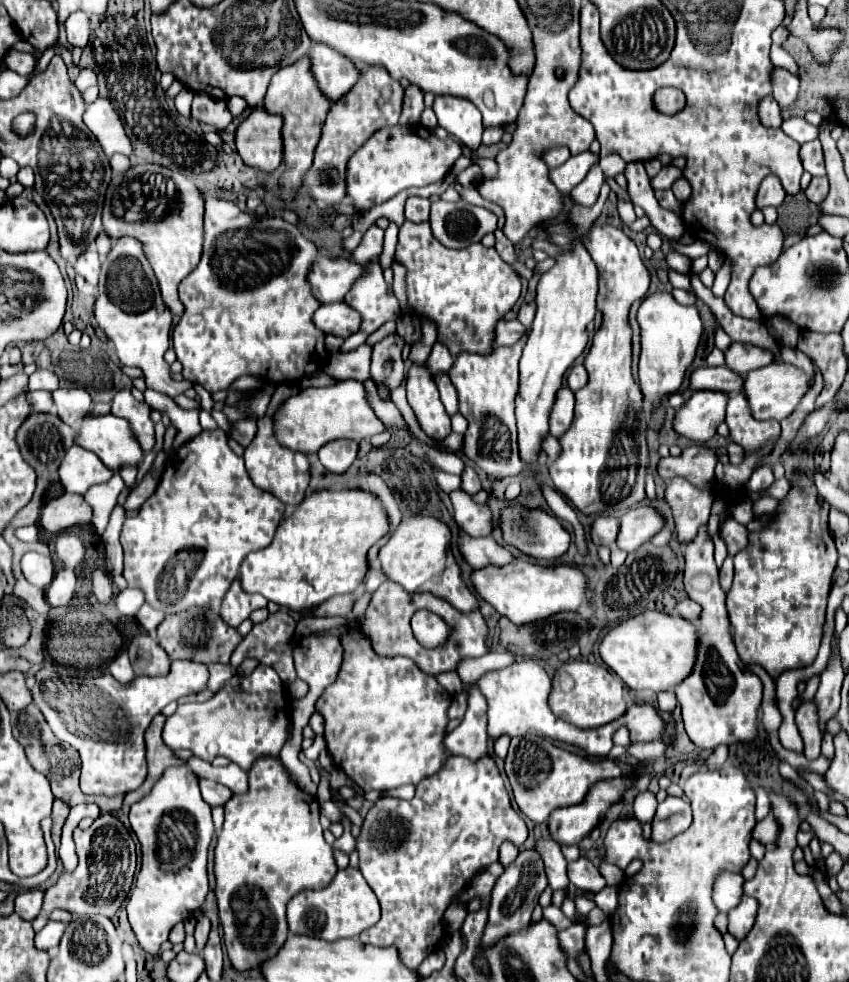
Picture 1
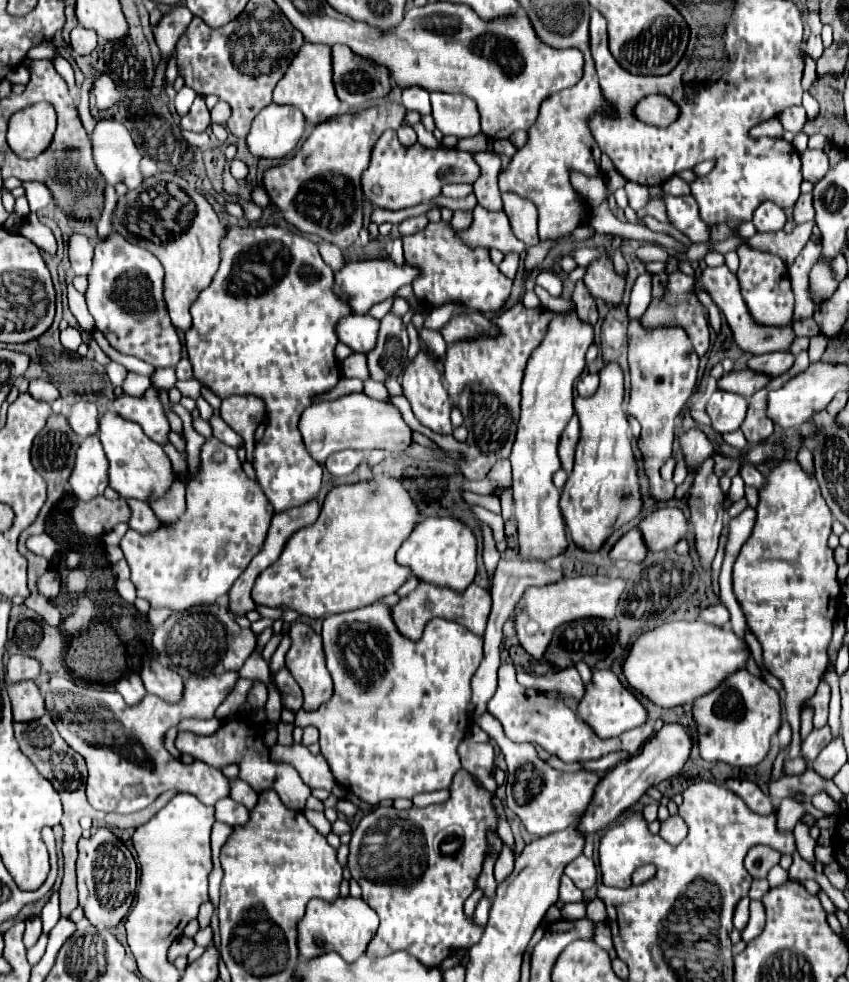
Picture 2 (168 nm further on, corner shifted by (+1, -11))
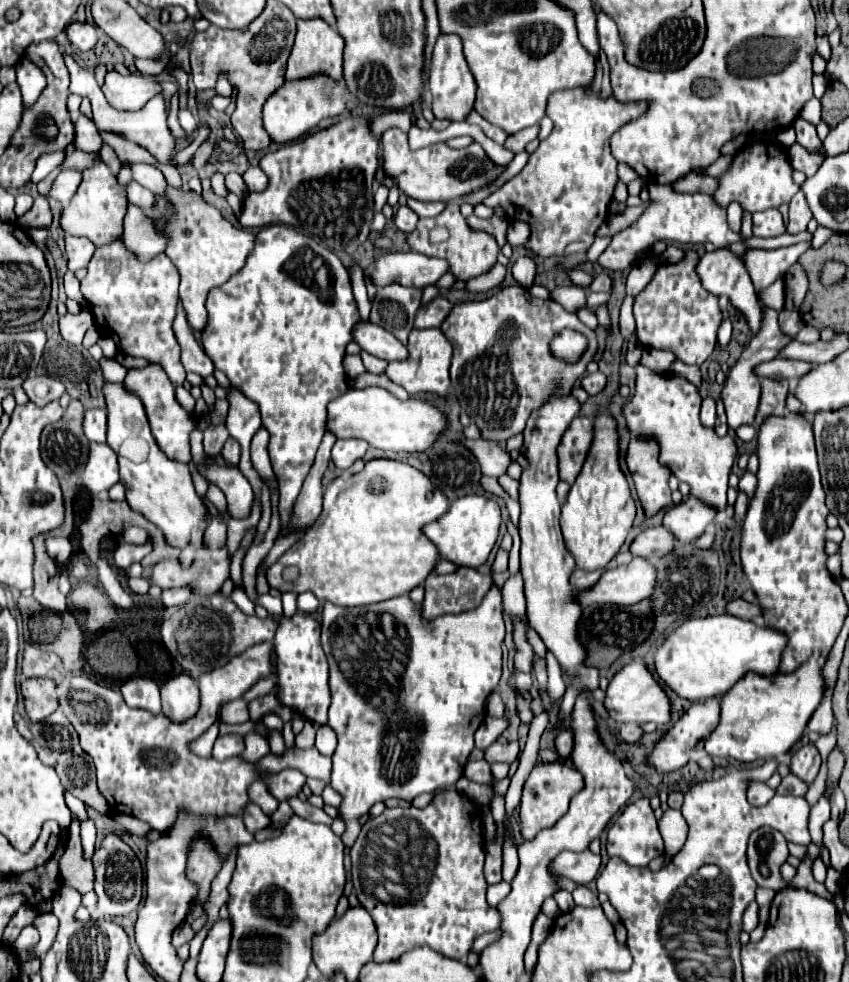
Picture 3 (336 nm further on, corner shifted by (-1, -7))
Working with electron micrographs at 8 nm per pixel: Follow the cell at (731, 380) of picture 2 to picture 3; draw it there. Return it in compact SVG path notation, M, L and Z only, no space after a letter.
M776 358L772 362L766 362L762 366L756 368L756 374L762 378L788 378L788 380L796 380L802 378L804 374L808 374L808 370L812 370L814 364L804 362L804 360L788 360L788 358Z

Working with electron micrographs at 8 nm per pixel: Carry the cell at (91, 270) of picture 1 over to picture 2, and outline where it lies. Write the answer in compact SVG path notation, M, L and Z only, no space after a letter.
M74 234L68 244L68 256L72 262L72 270L78 276L90 276L90 266L94 260L94 246L90 244L88 236Z

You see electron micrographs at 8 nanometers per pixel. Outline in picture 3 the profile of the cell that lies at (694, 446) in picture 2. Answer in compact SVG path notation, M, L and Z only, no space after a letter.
M706 396L704 402L702 402L702 412L700 412L700 418L702 418L702 424L712 428L714 426L714 420L716 420L716 400Z

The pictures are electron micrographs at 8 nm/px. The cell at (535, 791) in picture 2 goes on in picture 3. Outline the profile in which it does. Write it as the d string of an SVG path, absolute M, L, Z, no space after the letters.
M564 762L536 764L524 784L522 802L520 802L520 832L524 840L532 840L540 830L552 828L568 812L568 804L572 796L576 796L582 788L584 788L584 778L576 768Z

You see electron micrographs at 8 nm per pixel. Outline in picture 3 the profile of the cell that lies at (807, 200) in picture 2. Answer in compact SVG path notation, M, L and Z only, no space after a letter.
M802 192L794 194L794 198L790 202L790 210L788 210L788 226L786 226L786 230L790 234L804 232L810 220L812 220L812 212L808 210L808 204L806 204L804 194Z

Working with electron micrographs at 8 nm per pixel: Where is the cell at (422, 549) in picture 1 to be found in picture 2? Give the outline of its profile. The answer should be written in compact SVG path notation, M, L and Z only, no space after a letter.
M424 518L396 552L396 562L400 566L410 566L412 576L420 582L462 594L476 576L476 538L454 518Z

